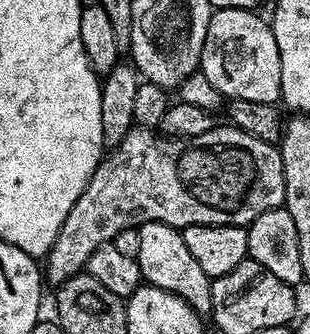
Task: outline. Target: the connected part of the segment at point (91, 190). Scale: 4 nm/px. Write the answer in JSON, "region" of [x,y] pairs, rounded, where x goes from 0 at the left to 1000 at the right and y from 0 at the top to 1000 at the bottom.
{"region":[[[687,380],[635,410],[535,410],[484,386],[423,386],[394,428],[358,437],[355,455],[326,479],[323,497],[277,548],[265,584],[252,584],[239,620],[226,620],[226,644],[213,644],[187,692],[187,716],[174,716],[139,784],[139,826],[152,838],[158,829],[171,856],[190,859],[281,796],[290,763],[303,763],[316,740],[358,728],[384,698],[429,677],[506,662],[526,674],[558,674],[584,692],[616,674],[797,680],[832,644],[906,623],[923,584],[923,536],[900,443],[794,392],[726,383]]]}

